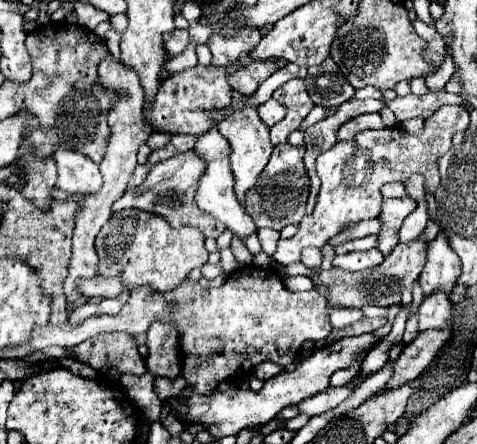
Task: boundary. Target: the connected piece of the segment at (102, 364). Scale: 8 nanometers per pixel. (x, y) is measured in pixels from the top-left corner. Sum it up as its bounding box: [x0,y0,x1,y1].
[66,332,146,374]

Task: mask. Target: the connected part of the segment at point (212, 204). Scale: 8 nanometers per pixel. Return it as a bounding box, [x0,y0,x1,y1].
[194,128,258,238]

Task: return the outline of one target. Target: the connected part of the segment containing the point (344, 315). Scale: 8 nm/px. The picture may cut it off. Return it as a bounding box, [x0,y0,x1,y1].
[330,306,362,328]

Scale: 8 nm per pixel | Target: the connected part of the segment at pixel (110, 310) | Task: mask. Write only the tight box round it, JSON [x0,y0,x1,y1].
[98,290,128,314]

